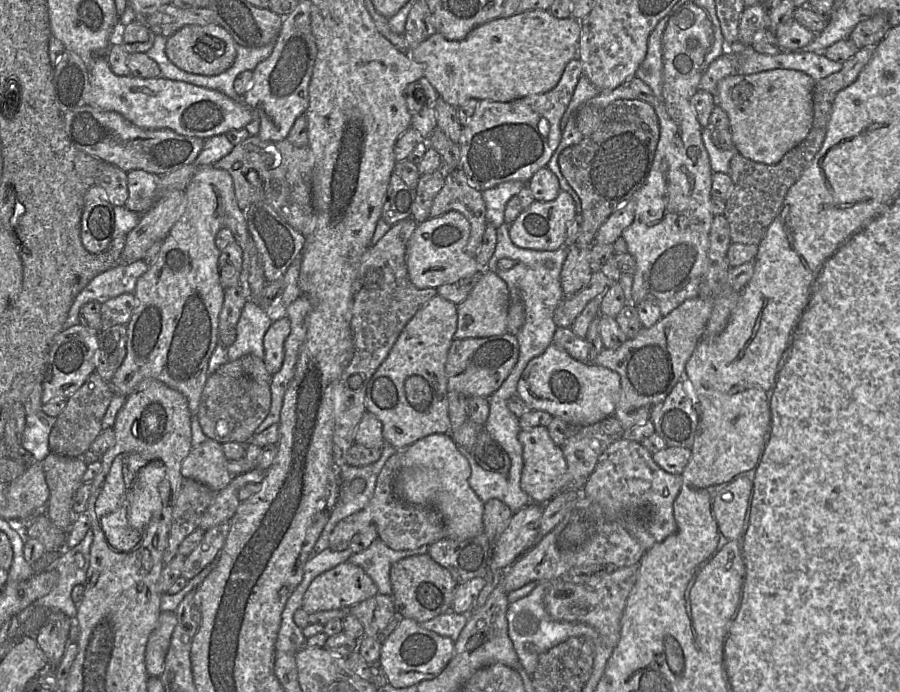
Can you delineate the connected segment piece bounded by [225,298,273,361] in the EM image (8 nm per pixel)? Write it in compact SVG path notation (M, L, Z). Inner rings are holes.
M247 298L236 325L236 340L225 349L228 361L237 360L244 355L254 355L263 359L263 339L272 323L267 312L253 299Z

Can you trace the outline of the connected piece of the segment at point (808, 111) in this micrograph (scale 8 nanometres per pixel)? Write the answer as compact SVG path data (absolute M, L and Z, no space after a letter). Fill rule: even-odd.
M774 69L754 74L733 74L717 83L717 105L728 115L734 148L753 161L774 165L799 145L808 135L813 122L813 91L816 81L802 71Z

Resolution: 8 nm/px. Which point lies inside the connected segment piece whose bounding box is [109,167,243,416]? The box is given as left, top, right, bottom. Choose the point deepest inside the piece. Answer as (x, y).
(173, 331)

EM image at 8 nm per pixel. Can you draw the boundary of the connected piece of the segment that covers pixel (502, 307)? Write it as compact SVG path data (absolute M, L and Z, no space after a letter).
M484 269L468 297L457 305L455 339L483 338L507 333L509 290L506 282L494 272Z

